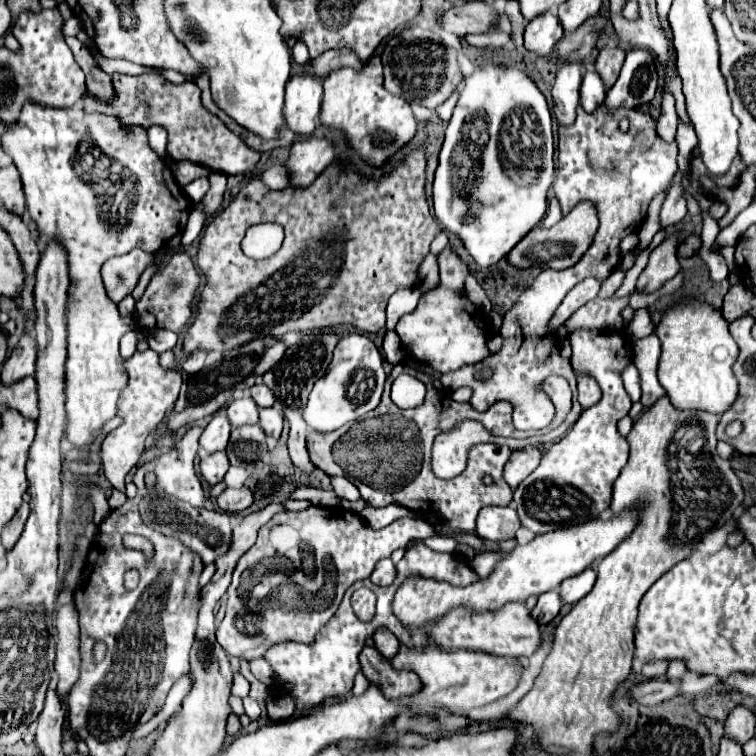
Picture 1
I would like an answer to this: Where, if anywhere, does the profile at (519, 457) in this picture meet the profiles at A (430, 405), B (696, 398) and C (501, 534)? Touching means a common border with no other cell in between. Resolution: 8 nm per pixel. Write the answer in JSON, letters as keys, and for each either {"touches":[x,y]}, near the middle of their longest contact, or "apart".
{"A":{"touches":[502,474]},"B":"apart","C":"apart"}

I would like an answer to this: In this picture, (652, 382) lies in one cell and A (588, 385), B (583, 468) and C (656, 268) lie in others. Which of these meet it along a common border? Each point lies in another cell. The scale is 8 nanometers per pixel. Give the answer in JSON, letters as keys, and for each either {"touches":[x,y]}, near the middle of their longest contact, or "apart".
{"A":"apart","B":{"touches":[630,351]},"C":"apart"}

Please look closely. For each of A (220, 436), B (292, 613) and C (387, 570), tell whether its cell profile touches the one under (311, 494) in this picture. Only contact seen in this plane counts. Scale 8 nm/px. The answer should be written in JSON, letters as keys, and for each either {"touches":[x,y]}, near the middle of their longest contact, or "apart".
{"A":"apart","B":{"touches":[325,506]},"C":"apart"}

